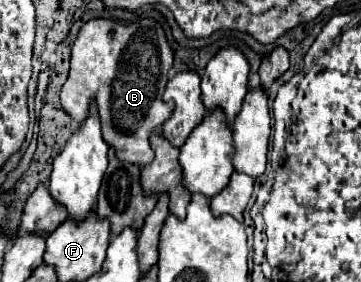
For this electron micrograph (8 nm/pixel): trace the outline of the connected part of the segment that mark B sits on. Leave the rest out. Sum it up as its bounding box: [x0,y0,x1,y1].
[61,19,173,167]

